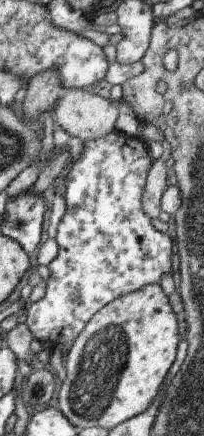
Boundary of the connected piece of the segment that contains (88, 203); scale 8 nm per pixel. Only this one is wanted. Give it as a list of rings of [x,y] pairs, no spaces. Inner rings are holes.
[[[114,129],[100,138],[83,142],[82,152],[69,162],[68,170],[60,177],[66,212],[64,216],[59,216],[55,237],[57,254],[47,265],[48,279],[45,281],[44,296],[36,302],[26,303],[21,321],[37,338],[50,342],[51,346],[60,346],[63,359],[88,319],[104,304],[146,284],[158,284],[160,276],[170,270],[172,242],[166,233],[160,233],[152,227],[151,218],[142,210],[142,188],[152,164],[146,156],[144,145],[136,136],[128,136]]]

